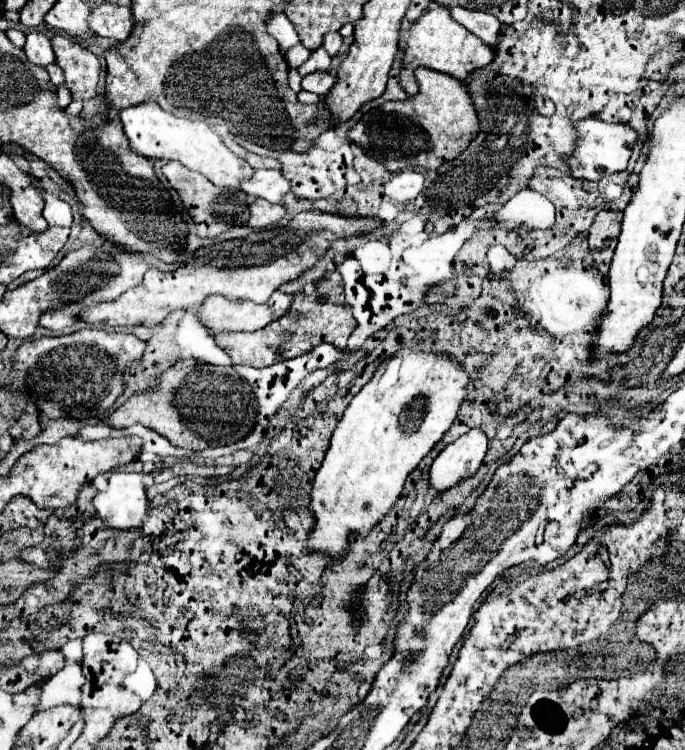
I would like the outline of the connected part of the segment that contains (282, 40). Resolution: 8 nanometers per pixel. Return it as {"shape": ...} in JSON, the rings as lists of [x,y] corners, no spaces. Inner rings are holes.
{"shape":[[[276,13],[268,21],[268,33],[276,39],[279,46],[289,50],[296,45],[296,39],[299,39],[294,25],[288,21],[284,13]]]}

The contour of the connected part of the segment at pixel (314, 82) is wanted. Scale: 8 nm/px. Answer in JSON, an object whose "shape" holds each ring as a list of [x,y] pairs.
{"shape":[[[312,73],[302,79],[302,89],[312,91],[316,95],[326,95],[334,85],[336,85],[338,77],[330,75],[330,73]]]}

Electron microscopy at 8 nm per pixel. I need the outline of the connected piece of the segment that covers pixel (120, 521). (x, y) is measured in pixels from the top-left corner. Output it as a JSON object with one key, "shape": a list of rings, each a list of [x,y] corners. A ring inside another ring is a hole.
{"shape":[[[118,473],[108,479],[108,489],[92,499],[100,519],[110,529],[136,529],[146,521],[146,489],[142,473]]]}

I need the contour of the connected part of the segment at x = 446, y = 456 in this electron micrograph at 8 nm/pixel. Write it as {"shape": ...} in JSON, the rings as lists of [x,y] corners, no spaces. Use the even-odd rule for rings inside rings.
{"shape":[[[472,427],[468,433],[446,445],[430,467],[430,485],[434,491],[446,491],[458,481],[472,477],[488,449],[488,437],[482,427]]]}

